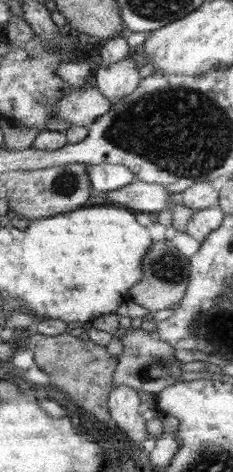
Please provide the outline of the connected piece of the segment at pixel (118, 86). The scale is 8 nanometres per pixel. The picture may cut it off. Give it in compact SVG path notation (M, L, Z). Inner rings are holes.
M132 49L128 58L108 66L102 65L95 71L95 82L105 98L115 105L119 99L130 96L140 84L140 72L136 69L136 58L133 54L138 49Z

